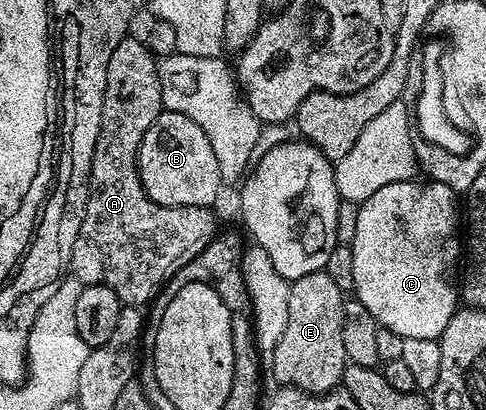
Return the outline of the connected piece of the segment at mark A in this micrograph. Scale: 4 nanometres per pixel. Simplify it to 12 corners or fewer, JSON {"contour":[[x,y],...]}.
{"contour":[[108,59],[90,194],[68,262],[149,306],[220,232],[213,208],[144,191],[158,61]]}

